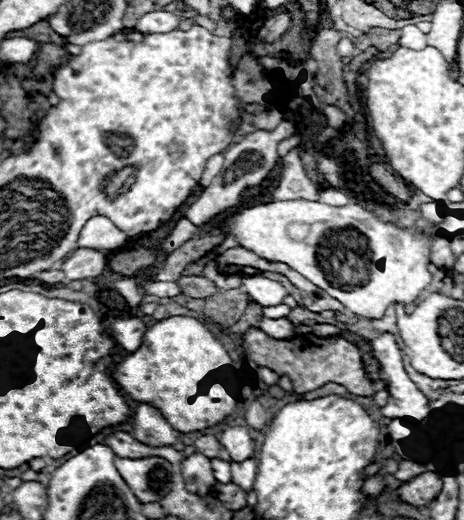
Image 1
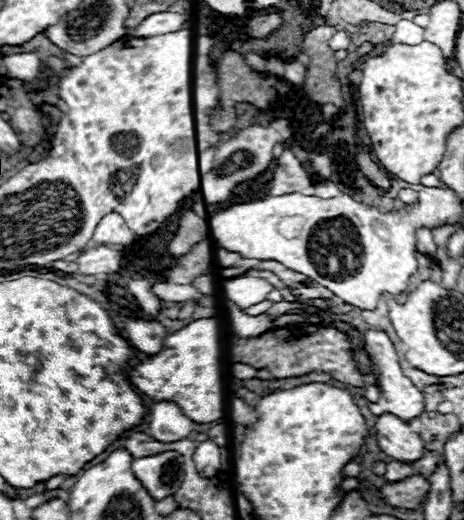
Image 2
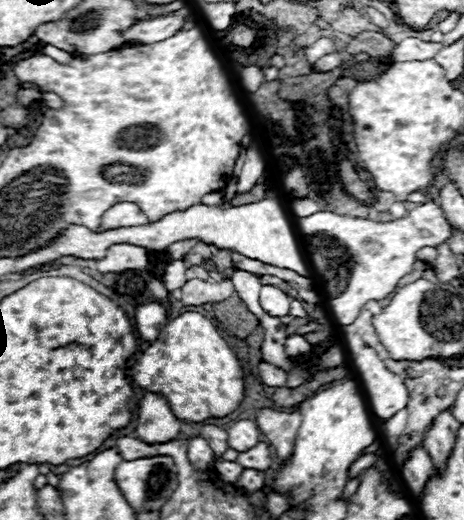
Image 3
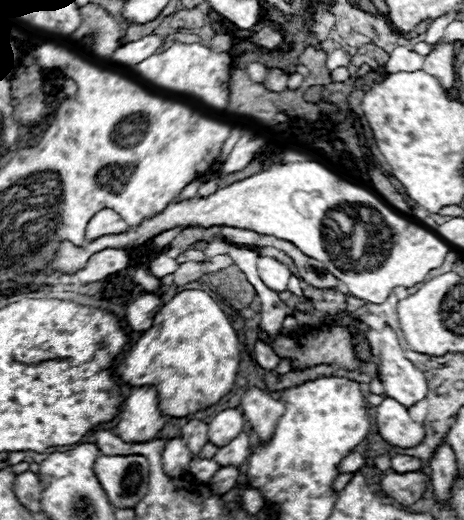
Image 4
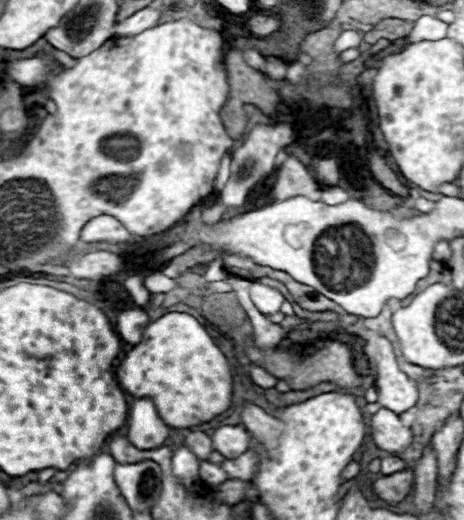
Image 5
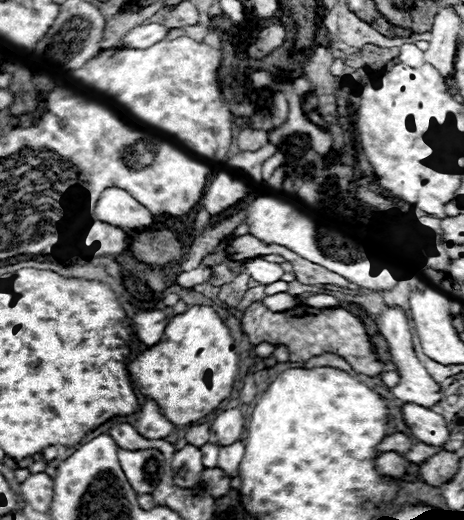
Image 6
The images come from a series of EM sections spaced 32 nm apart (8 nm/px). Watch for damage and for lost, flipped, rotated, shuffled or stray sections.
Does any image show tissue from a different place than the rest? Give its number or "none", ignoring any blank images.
none

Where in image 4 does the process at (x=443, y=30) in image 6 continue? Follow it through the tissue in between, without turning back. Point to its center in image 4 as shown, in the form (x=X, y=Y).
(x=441, y=63)

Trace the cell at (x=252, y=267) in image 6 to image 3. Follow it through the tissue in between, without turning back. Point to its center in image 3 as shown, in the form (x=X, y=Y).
(x=273, y=300)

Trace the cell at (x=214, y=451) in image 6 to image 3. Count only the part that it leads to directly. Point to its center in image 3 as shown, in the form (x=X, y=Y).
(x=230, y=471)

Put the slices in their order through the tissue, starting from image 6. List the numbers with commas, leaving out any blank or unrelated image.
6, 1, 2, 5, 4, 3

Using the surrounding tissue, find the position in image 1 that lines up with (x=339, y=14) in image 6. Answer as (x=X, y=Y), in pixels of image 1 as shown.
(x=344, y=0)

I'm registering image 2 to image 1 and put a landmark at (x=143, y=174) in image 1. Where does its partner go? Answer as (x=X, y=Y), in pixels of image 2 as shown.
(x=148, y=172)

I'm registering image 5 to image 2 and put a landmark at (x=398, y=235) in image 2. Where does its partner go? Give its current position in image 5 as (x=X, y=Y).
(x=412, y=245)

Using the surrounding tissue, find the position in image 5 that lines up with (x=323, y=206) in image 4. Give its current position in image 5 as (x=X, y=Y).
(x=310, y=235)

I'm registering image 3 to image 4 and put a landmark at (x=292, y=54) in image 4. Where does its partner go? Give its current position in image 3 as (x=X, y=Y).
(x=268, y=47)

